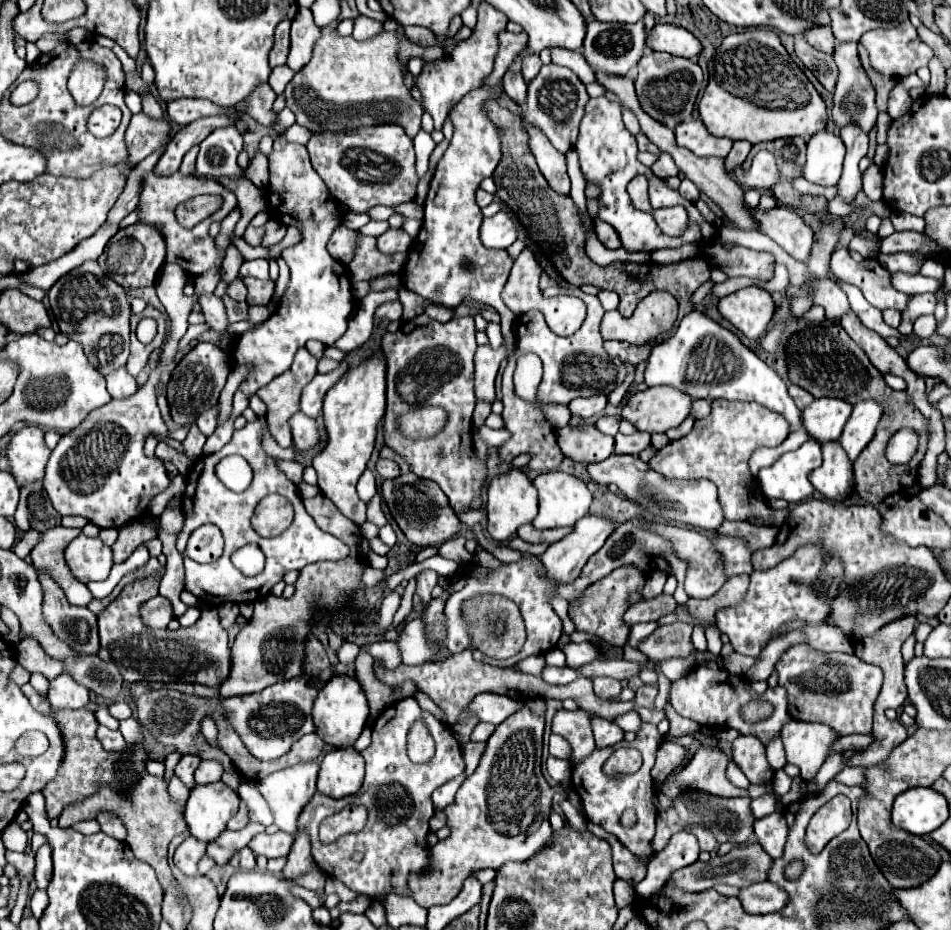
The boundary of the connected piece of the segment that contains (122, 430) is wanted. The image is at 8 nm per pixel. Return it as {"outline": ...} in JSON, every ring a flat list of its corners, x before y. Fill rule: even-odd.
{"outline":[[156,368,136,394,92,410,78,428,60,438,44,476,44,490,58,514,84,516,100,528,124,526,126,522,140,520,146,514,148,502,166,490,170,478,162,460,146,458,142,452,148,434,156,432,160,439,167,439,170,434,154,396,160,372,162,368]]}

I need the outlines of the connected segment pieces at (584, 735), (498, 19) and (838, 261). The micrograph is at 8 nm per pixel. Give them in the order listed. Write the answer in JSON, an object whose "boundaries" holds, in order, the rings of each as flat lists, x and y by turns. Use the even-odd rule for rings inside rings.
{"boundaries":[[[558,710,552,722,552,734,558,734,568,740,572,746,570,756,570,768,574,768,578,762,582,762,590,752,596,748,594,736,592,736,592,724,586,710]],[[482,2,480,8,478,8,478,24,474,28,474,34,466,42,460,42,452,50,452,54,448,54,446,58,440,58,440,60,428,64,424,68,424,72,418,76,416,86,418,86,418,90,424,98,422,102,424,102,426,112,432,114,432,118,434,118,434,128,436,130,442,128,450,108,464,94,468,94,474,88,480,88,486,74,490,74,492,64,494,64,494,56,498,52,498,32,506,28,506,22,508,22,508,18,502,12,498,12,492,6,488,6,486,2]],[[840,248,832,254,832,272,840,280,858,286,864,298,878,310,886,310,886,308,904,310,906,308,908,296,892,288,888,270,880,266,878,260,864,260,858,264,850,258,846,248]]]}

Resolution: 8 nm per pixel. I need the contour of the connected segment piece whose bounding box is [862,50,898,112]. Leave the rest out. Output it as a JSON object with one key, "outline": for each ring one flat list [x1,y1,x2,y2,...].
{"outline":[[866,50,862,52,862,68,866,70,866,74,868,74,868,78,870,78,872,86,874,86,874,90,876,90,876,108,878,108,880,112,884,112,884,110,886,110,886,102,888,102,888,94,890,94,890,90,896,86,898,80,896,80,896,78,884,78,884,76,880,76,880,74,870,66]]}

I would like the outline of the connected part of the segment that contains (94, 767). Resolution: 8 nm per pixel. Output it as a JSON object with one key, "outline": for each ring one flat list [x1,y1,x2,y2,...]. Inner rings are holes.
{"outline":[[24,684,22,690,34,710,43,714,51,714,56,722,60,722,62,732,66,736,66,758,62,762,62,770,60,770,58,778,54,778,54,782,48,782,48,786,42,790,42,794,46,798,48,820,58,818,62,808,66,808,70,802,76,802,76,800,82,800,82,798,94,794,98,790,98,786,102,786,102,784,112,784,116,790,126,790,130,784,136,782,138,772,144,768,144,762,146,762,144,750,148,746,126,748,126,754,118,754,118,758,114,758,114,754,106,754,106,750,102,750,102,746,96,738,99,724,94,713,84,708,52,712,48,700,38,694,30,684],[62,720,68,720,68,722,62,722]]}

